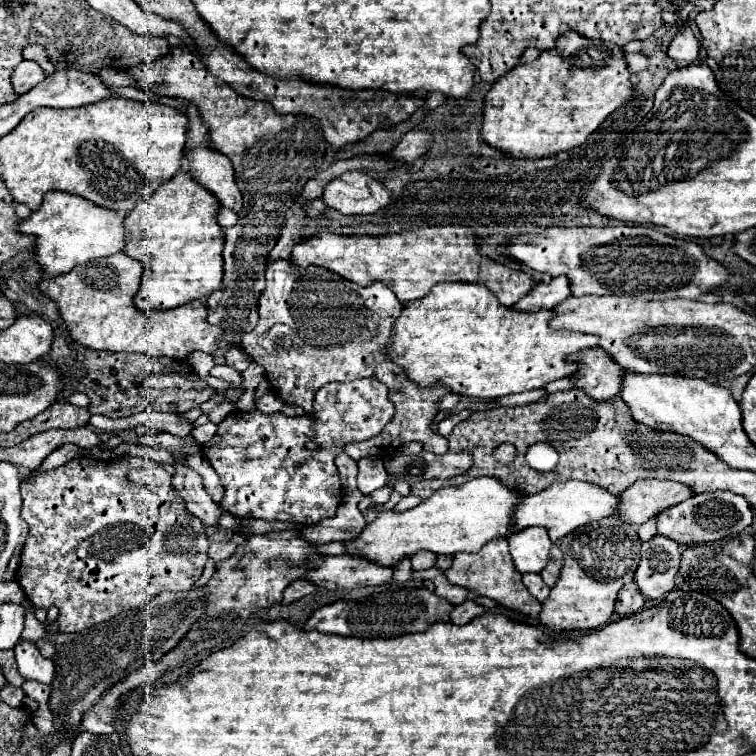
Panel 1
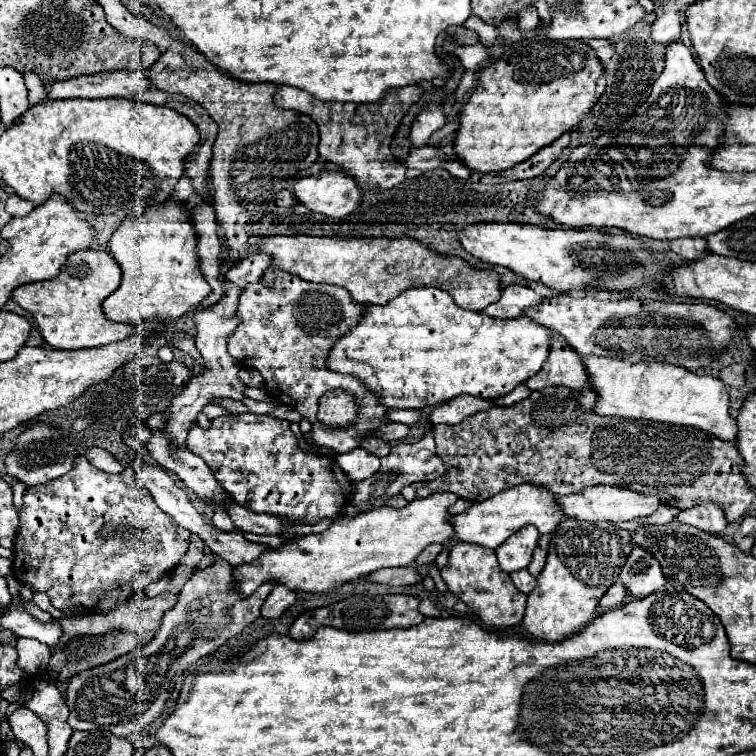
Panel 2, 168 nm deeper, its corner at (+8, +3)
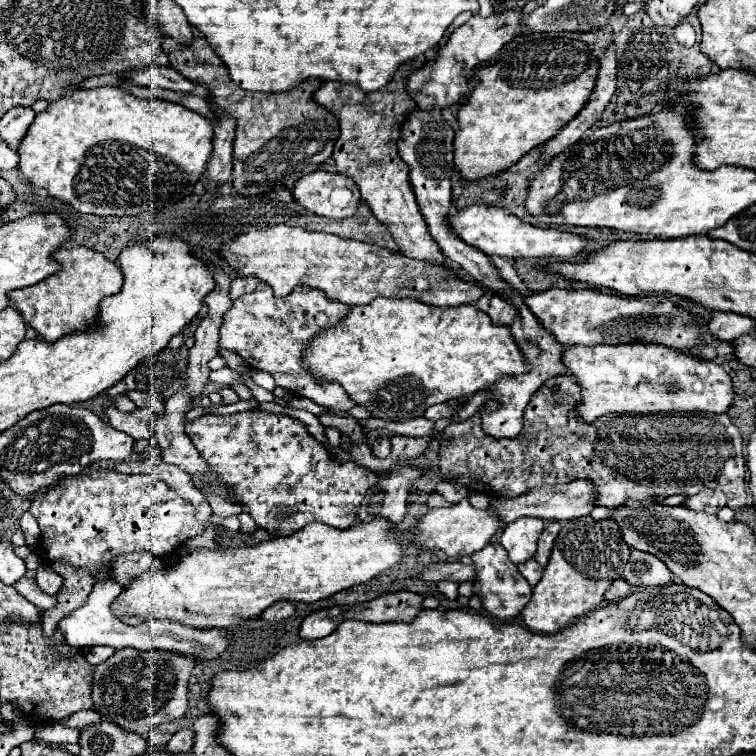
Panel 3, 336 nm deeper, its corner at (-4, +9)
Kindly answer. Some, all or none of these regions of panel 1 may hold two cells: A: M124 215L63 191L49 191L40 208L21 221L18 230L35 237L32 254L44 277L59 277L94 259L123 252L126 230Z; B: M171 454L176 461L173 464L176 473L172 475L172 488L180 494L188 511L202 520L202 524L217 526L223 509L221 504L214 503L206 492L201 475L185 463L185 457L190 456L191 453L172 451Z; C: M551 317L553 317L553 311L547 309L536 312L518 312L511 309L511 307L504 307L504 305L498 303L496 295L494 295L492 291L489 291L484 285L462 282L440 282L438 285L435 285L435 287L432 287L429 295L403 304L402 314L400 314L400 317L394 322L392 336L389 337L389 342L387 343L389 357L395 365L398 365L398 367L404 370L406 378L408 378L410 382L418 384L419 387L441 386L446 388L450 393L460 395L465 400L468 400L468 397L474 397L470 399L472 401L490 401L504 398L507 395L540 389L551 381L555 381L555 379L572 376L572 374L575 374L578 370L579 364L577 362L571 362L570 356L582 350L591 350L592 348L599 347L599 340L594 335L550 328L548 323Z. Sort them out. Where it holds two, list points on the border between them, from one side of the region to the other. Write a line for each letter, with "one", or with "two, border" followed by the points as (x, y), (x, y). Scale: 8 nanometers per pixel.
A: one
B: one
C: one

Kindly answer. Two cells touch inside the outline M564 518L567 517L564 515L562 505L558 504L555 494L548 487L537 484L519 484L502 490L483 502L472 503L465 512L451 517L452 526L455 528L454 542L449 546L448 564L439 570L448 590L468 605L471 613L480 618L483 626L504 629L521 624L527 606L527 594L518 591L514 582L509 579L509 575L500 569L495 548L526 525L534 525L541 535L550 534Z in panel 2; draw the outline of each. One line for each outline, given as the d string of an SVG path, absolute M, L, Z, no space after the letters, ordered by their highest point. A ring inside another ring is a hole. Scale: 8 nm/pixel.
M519 484L502 490L483 502L474 502L465 512L452 516L451 523L455 528L453 541L455 543L470 541L472 544L495 551L501 542L526 525L534 525L539 534L545 535L553 532L564 518L567 517L564 515L562 505L558 504L557 497L548 487L537 484Z
M470 541L451 543L448 564L440 574L451 593L468 605L471 613L478 616L483 626L506 627L521 624L527 606L527 594L518 591L509 575L500 569L495 551Z

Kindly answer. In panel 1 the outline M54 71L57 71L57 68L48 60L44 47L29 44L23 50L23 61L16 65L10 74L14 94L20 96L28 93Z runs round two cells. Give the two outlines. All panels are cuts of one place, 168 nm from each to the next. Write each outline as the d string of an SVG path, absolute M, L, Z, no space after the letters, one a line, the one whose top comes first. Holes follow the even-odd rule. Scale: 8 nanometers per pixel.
M29 44L23 50L23 60L36 61L46 76L52 75L54 71L57 71L55 65L52 64L47 57L47 51L44 47L38 46L38 44Z
M23 60L13 68L10 74L10 81L16 96L28 93L38 83L44 81L46 75L42 67L32 60Z

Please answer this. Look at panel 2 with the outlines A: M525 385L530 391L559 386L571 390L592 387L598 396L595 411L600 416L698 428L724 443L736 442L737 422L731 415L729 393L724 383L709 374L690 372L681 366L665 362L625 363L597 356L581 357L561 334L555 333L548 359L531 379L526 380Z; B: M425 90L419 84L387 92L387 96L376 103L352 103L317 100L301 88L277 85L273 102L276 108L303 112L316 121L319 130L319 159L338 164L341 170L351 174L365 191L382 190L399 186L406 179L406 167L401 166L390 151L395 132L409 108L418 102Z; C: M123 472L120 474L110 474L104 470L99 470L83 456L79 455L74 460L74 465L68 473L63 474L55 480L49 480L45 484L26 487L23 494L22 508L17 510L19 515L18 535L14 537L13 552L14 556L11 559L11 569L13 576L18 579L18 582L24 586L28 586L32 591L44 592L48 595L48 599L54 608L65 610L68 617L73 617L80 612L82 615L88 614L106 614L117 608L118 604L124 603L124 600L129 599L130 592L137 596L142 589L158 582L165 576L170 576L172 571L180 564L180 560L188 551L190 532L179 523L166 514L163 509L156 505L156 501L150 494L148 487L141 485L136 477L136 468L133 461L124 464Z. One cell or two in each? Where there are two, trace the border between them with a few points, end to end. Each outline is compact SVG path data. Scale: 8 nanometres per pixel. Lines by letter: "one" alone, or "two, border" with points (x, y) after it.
A: two, border (583, 357), (582, 360), (591, 386)
B: one
C: one

